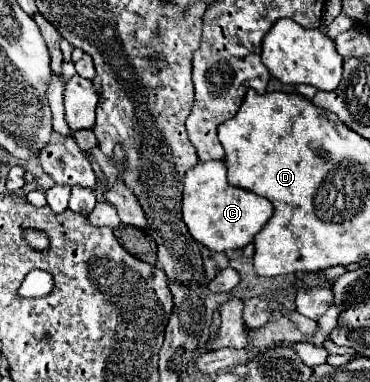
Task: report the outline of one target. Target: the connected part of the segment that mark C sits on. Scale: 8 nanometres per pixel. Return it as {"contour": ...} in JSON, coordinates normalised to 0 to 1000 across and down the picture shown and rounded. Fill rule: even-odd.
{"contour":[[[603,421],[532,427],[505,448],[495,484],[495,579],[516,620],[570,657],[657,652],[684,636],[689,615],[738,563],[738,537],[722,521],[614,479]]]}

